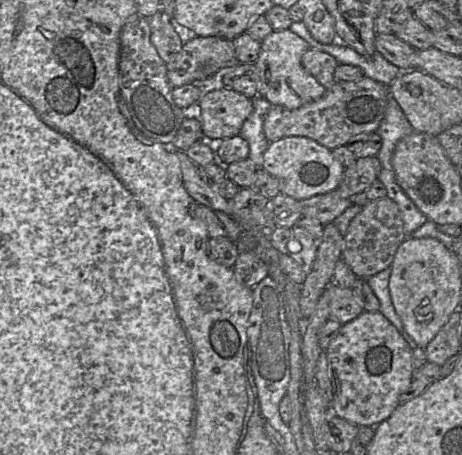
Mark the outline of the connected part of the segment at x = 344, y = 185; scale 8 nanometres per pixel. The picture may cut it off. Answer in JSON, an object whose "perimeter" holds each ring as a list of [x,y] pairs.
{"perimeter":[[[377,156],[356,158],[344,169],[337,189],[346,198],[365,192],[378,179],[379,170],[380,162]]]}

